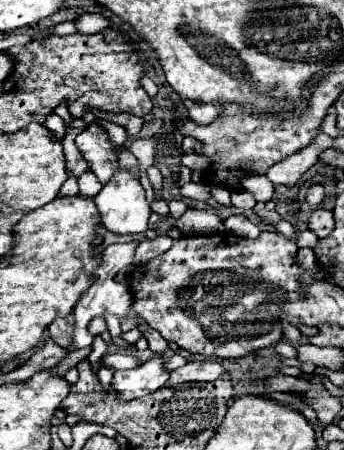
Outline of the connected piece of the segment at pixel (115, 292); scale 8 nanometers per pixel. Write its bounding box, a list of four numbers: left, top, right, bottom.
[67,278,139,350]

